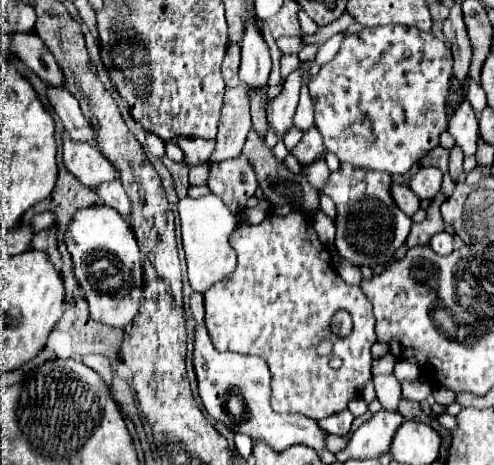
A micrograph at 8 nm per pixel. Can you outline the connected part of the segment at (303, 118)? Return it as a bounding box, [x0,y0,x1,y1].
[293,74,313,132]

